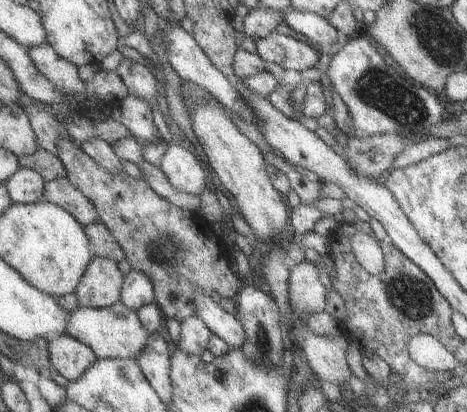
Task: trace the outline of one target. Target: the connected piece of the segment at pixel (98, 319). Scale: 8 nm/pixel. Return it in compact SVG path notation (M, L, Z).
M120 302L106 308L78 307L69 314L66 335L86 344L97 359L136 359L146 348L148 338L154 336L154 333L148 332L148 328L140 322L137 311L127 308Z

